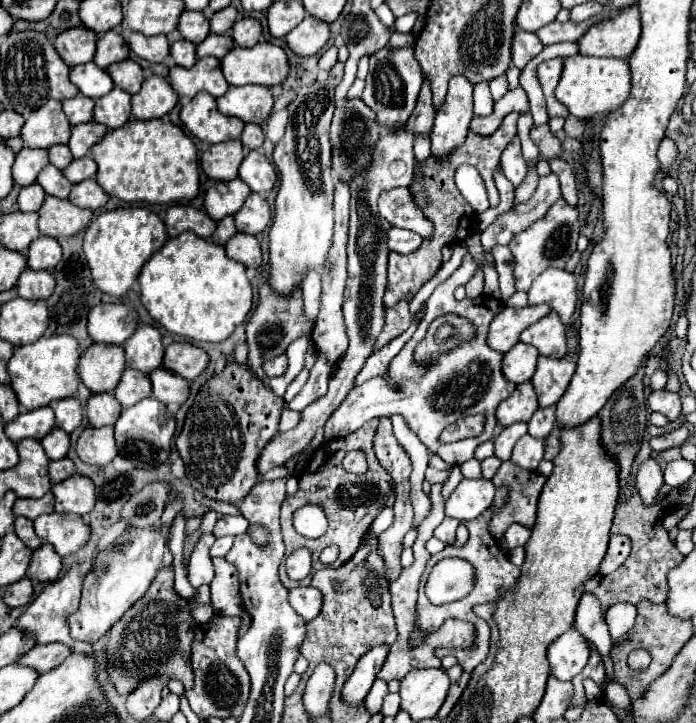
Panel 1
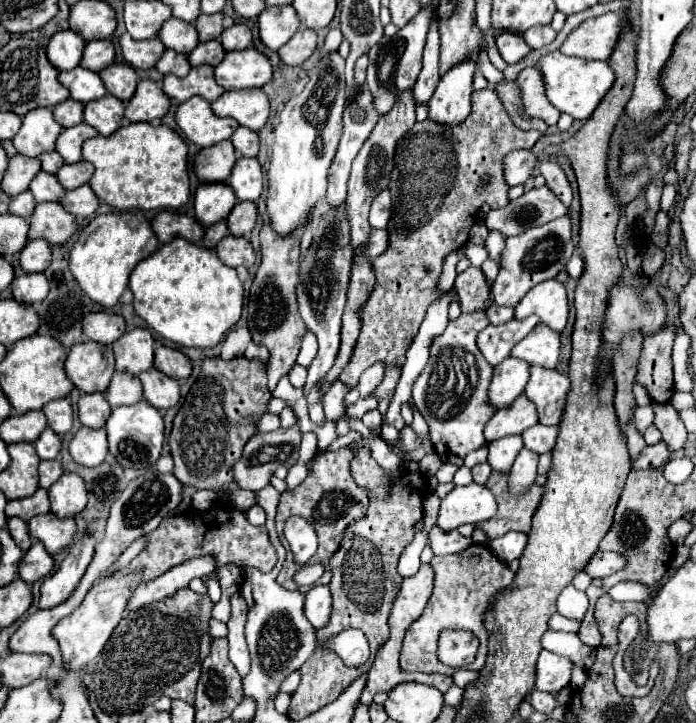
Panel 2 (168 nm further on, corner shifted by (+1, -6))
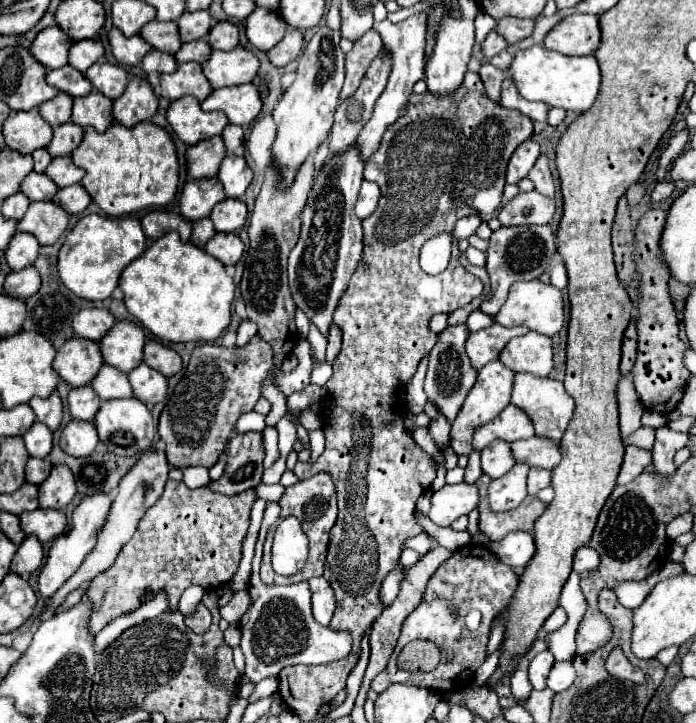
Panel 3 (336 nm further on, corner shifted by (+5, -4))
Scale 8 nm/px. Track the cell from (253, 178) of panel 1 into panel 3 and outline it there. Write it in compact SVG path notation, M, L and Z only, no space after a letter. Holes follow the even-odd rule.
M227 155L227 159L223 159L223 163L219 167L217 177L223 183L227 197L241 199L245 195L245 189L249 187L251 179L253 179L253 171L249 169L249 165L243 157Z

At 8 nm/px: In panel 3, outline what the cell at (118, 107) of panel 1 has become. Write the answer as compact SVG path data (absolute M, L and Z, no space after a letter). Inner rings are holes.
M91 91L85 97L73 99L73 117L71 121L89 127L93 125L99 133L105 131L113 123L113 101L99 91Z

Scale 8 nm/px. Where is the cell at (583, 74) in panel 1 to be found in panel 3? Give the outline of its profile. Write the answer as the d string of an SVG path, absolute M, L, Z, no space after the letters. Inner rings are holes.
M533 45L525 51L519 51L509 67L509 73L519 89L519 93L529 101L543 101L551 107L561 107L565 111L585 113L599 93L599 65L593 55L589 57L565 57L561 53L549 51L543 45Z

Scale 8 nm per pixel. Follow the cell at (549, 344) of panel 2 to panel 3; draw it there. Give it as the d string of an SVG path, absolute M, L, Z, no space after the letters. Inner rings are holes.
M529 331L527 335L509 341L499 355L499 361L515 373L529 371L533 375L545 377L553 369L551 337L537 331Z

